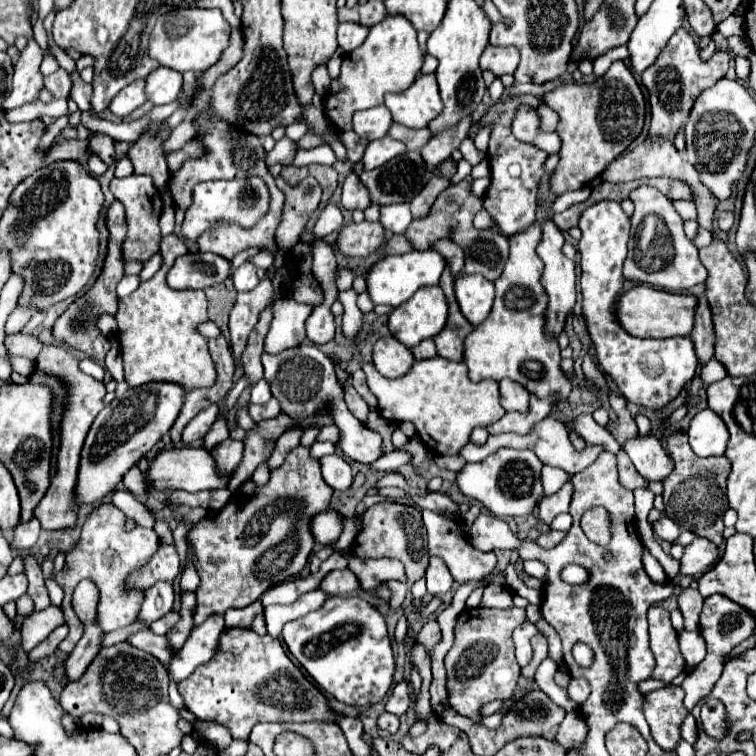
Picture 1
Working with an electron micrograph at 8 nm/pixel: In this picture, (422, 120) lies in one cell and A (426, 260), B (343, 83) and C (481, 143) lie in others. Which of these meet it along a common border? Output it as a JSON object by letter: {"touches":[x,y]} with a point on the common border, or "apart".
{"A":"apart","B":{"touches":[400,91]},"C":"apart"}

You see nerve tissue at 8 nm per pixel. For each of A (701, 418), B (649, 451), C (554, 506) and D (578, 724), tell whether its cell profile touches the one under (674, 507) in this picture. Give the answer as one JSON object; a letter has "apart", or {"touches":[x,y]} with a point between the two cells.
{"A":{"touches":[695,453]},"B":{"touches":[670,459]},"C":"apart","D":"apart"}

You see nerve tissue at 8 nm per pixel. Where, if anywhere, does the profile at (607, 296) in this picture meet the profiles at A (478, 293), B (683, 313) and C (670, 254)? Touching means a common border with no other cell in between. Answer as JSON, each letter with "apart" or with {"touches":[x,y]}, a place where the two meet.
{"A":"apart","B":{"touches":[636,336]},"C":{"touches":[625,259]}}

